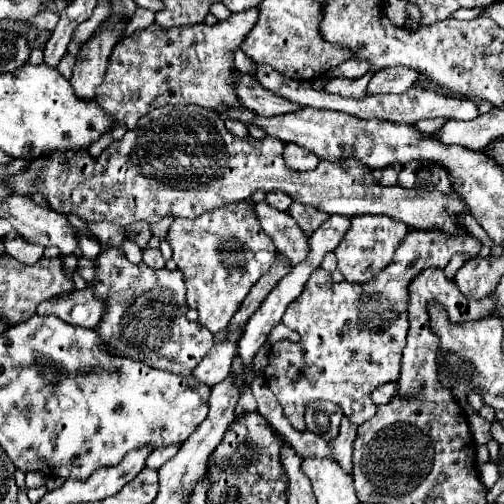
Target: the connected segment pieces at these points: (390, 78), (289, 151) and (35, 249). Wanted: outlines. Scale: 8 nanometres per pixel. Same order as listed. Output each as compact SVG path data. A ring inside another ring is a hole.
M393 68L393 70L381 70L381 74L373 74L369 86L367 86L367 96L375 94L401 94L411 84L417 80L415 70L405 70L405 68Z
M285 144L285 162L287 166L293 166L293 170L313 170L313 166L317 166L319 158L311 152L311 150L305 150L303 146L299 144Z
M5 236L3 238L3 246L5 246L5 252L9 256L13 256L15 260L19 260L21 264L33 264L33 262L37 262L43 256L43 248L41 246L33 246L29 242L25 242L21 236L17 236L17 238Z

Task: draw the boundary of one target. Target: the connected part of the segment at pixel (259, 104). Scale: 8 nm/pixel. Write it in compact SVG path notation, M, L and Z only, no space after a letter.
M239 70L237 76L233 76L233 82L235 82L235 92L239 102L261 116L277 116L301 108L293 102L285 102L283 98L277 98L275 94L269 94L269 90L265 90L253 76L243 74Z

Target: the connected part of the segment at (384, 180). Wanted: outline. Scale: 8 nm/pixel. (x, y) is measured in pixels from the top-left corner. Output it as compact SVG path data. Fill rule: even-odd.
M389 164L381 170L373 170L373 176L377 178L377 182L381 182L383 186L393 186L397 184L397 176L401 172L401 164Z

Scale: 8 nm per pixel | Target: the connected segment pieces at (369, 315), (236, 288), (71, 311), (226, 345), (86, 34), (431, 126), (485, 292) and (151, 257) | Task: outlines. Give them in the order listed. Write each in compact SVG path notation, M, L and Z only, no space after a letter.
M411 230L397 248L393 262L367 284L335 284L323 268L317 268L305 284L305 290L293 300L281 322L299 334L299 342L279 340L271 348L265 378L269 390L277 396L285 418L295 430L305 430L305 408L313 400L331 400L343 408L343 414L359 424L375 414L371 392L385 382L395 382L401 370L401 354L409 328L405 306L407 284L425 268L445 268L453 254L467 252L477 256L481 244L467 236L447 236L435 230Z
M251 200L197 218L175 218L165 240L173 248L173 262L185 274L187 306L199 312L199 324L213 334L229 324L251 286L269 270L277 252L273 240L261 230Z
M87 286L83 290L73 290L69 294L63 294L61 298L43 302L37 308L37 314L51 314L65 320L67 324L83 328L95 328L105 316L105 312L107 312L107 302L95 294L93 286Z
M241 330L229 334L229 338L221 344L215 344L209 354L195 368L195 378L205 386L215 386L231 374L231 362L237 352L237 340L241 338Z
M91 16L91 18L85 20L81 26L77 26L77 30L75 30L75 34L73 34L73 40L71 40L71 46L69 46L69 52L71 52L73 56L77 56L79 48L85 44L85 40L91 38L91 34L93 34L93 30L95 30L97 24L101 24L101 18L99 18L99 16Z
M437 118L437 120L421 120L421 122L417 122L415 126L417 126L417 130L423 132L423 134L433 134L433 132L439 130L445 122L447 122L445 118Z
M501 256L471 258L453 278L459 292L471 300L491 296L499 280L501 280Z
M145 248L143 250L143 262L151 268L163 268L165 266L165 260L161 256L161 250L151 250L151 248Z

